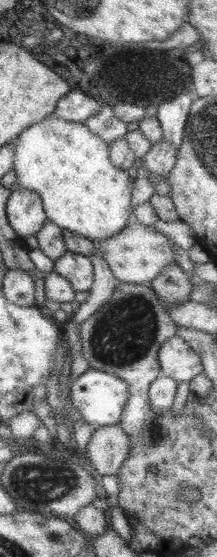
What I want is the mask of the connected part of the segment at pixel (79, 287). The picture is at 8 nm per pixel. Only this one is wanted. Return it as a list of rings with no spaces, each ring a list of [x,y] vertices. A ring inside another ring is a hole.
[[[71,251],[53,260],[53,272],[67,278],[69,284],[79,292],[87,292],[94,282],[94,267],[88,256]]]

